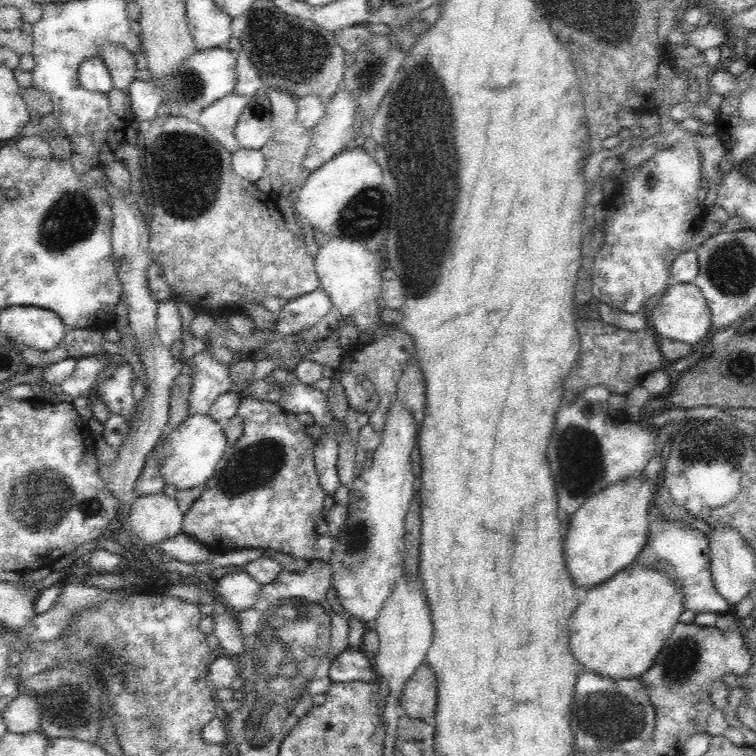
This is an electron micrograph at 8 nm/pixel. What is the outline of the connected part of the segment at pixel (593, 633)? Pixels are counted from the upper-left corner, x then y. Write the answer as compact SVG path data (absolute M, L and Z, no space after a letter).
M634 563L613 575L610 580L589 587L585 592L586 598L568 619L568 644L573 657L582 664L585 672L593 672L612 680L630 680L643 675L655 664L656 656L673 631L678 617L684 612L682 587L672 582L663 572Z

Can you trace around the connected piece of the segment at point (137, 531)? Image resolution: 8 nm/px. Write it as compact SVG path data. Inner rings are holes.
M162 494L139 496L129 510L130 534L142 544L160 544L181 532L183 512L175 497Z

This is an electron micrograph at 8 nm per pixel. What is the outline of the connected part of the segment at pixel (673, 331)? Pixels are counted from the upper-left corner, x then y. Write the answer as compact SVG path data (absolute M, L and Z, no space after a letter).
M673 282L664 290L663 297L650 313L649 327L661 338L669 338L696 346L704 340L713 323L708 301L696 283Z

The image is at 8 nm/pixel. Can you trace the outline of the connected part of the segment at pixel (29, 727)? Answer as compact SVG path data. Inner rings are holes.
M19 694L9 700L1 715L7 732L28 734L28 732L40 730L39 706L30 694Z

